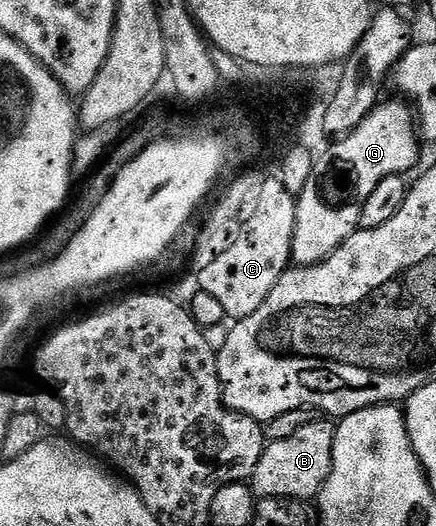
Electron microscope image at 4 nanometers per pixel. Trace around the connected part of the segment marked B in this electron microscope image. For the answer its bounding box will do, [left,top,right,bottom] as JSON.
[250,418,336,502]

